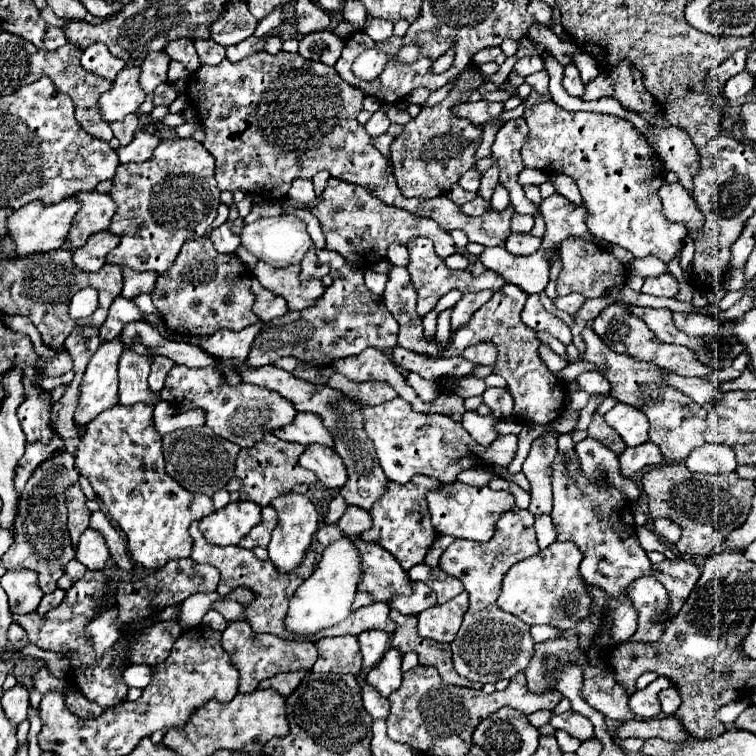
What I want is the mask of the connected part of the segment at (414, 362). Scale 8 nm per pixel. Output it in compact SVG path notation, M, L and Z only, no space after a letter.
M396 346L392 352L392 360L410 370L420 374L426 380L436 380L442 376L466 376L474 370L474 364L466 358L436 358L436 356L418 356L416 352L404 350L402 346Z

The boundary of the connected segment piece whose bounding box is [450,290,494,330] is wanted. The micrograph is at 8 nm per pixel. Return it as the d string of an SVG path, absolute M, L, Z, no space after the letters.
M480 290L480 292L474 292L474 294L464 294L454 306L452 306L452 312L450 312L450 326L452 330L458 330L462 328L464 324L468 324L468 320L472 318L472 314L482 306L486 304L490 298L492 298L492 290Z

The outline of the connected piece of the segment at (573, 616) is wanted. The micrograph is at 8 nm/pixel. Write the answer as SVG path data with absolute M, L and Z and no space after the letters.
M554 542L552 546L540 550L540 554L530 556L508 570L502 582L498 606L530 626L548 624L558 630L574 628L578 620L584 620L584 616L590 614L592 604L586 584L580 578L580 562L582 552L574 542Z

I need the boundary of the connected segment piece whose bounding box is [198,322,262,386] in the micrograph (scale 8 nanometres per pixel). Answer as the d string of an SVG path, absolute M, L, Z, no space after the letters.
M256 322L240 332L230 332L230 330L218 330L214 336L208 336L208 340L200 340L198 348L202 348L204 352L210 352L210 356L214 356L222 368L226 368L226 382L230 382L230 386L236 386L240 380L238 376L234 376L234 372L230 372L230 368L238 368L238 360L246 360L250 346L256 338L256 334L260 332L262 322Z

